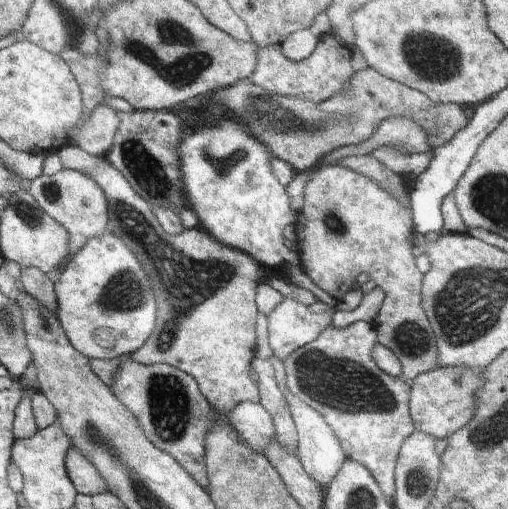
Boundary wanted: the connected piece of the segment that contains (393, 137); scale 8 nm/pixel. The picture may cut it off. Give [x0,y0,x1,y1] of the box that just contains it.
[319,116,432,166]

